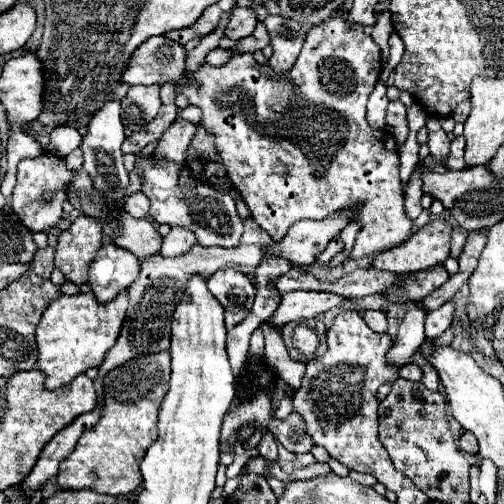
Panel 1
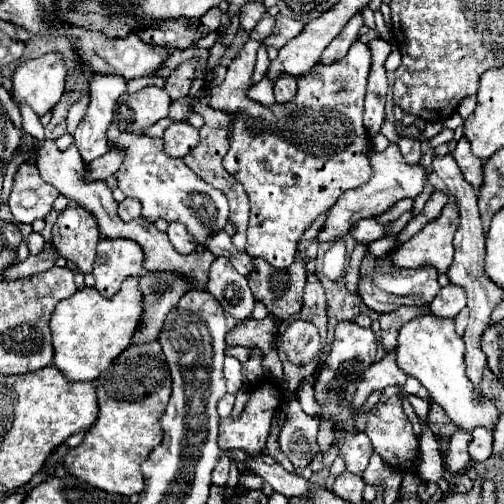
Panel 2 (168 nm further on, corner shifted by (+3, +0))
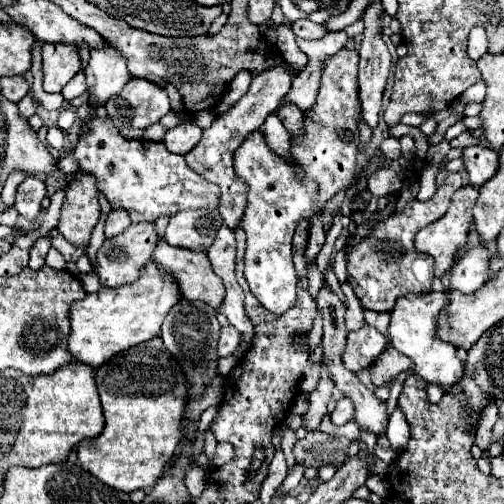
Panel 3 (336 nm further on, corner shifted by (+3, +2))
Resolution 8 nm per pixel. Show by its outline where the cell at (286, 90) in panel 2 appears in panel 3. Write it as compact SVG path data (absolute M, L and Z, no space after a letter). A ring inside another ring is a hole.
M284 104L280 108L280 112L278 112L278 118L282 120L282 124L288 130L290 138L298 138L298 134L302 134L302 118L304 118L304 114L296 106Z

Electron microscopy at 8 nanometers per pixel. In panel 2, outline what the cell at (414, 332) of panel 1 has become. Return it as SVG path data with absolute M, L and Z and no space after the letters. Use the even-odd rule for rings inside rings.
M386 352L378 362L374 362L362 376L360 384L358 384L358 392L354 396L354 408L362 408L362 404L366 402L366 398L374 392L374 390L384 390L390 384L396 386L404 386L406 382L406 374L398 368L396 360L394 360L394 352Z

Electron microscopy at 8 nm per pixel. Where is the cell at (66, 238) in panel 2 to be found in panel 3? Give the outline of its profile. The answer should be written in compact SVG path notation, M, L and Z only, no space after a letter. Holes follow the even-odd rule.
M78 170L74 182L66 186L58 232L74 246L88 246L90 234L100 218L98 188L92 174Z

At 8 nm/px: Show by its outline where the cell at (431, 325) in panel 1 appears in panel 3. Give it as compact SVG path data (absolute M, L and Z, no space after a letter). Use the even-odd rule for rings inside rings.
M486 244L468 250L462 256L462 260L458 260L456 266L452 268L450 288L460 290L464 294L478 290L488 280L488 268L490 268L490 254Z

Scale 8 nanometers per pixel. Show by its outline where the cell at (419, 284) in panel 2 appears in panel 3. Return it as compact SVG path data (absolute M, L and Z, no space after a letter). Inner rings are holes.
M450 172L444 180L444 184L436 190L436 194L426 200L410 200L400 212L394 212L392 216L380 220L374 224L374 228L364 236L360 242L348 242L346 244L346 264L348 264L348 284L352 286L354 294L362 302L364 308L374 312L390 312L400 296L406 294L426 294L430 292L430 284L434 280L434 258L428 254L422 254L414 248L414 236L420 228L426 224L436 222L442 218L448 210L450 196L462 186L462 174Z

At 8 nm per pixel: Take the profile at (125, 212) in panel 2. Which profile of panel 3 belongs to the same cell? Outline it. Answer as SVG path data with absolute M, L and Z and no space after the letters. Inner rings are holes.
M112 210L106 218L106 226L104 226L104 234L106 238L114 238L118 234L122 234L128 226L130 226L130 218L126 214L126 210Z

